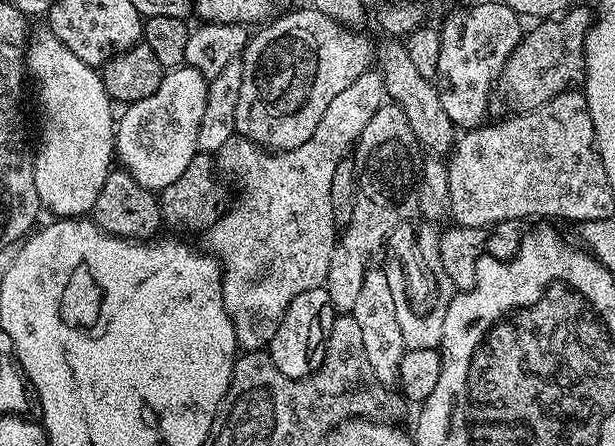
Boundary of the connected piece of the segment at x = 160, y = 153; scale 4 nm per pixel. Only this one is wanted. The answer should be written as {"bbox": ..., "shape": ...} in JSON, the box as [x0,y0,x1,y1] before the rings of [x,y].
{"bbox":[114,64,208,192],"shape":[[[183,64],[163,73],[160,88],[156,88],[152,96],[144,96],[144,100],[129,103],[124,118],[116,123],[114,148],[121,169],[127,170],[138,184],[155,192],[161,192],[175,183],[188,168],[194,154],[199,153],[198,136],[204,104],[208,104],[208,79],[196,72],[196,68]]]}

